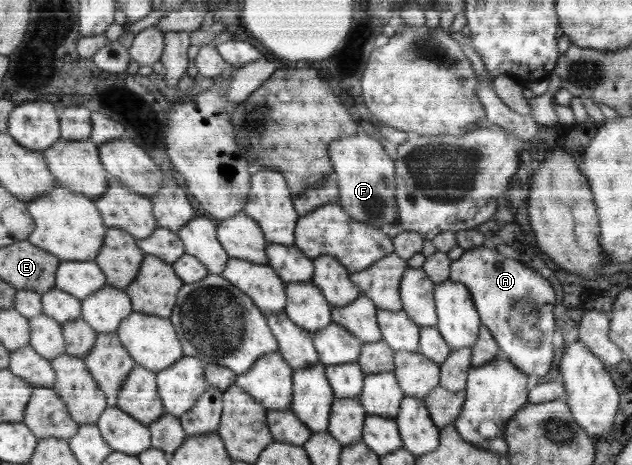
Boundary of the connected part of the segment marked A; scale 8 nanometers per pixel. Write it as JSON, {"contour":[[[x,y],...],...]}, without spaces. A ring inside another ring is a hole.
{"contour":[[[487,245],[464,250],[450,266],[450,281],[463,283],[471,294],[482,324],[500,347],[501,356],[518,366],[523,373],[545,375],[553,363],[553,305],[555,293],[547,279],[531,267],[501,255]]]}

